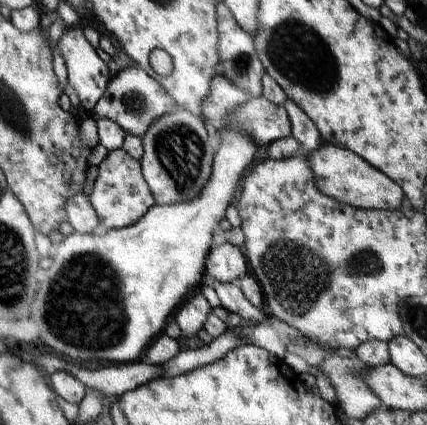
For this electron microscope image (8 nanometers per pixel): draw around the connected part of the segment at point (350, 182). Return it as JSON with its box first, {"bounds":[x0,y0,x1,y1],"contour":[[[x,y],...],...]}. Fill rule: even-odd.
{"bounds":[308,142,406,211],"contour":[[[323,142],[321,147],[308,153],[308,160],[313,170],[312,181],[321,193],[357,209],[401,211],[401,203],[406,199],[401,186],[351,150]]]}

